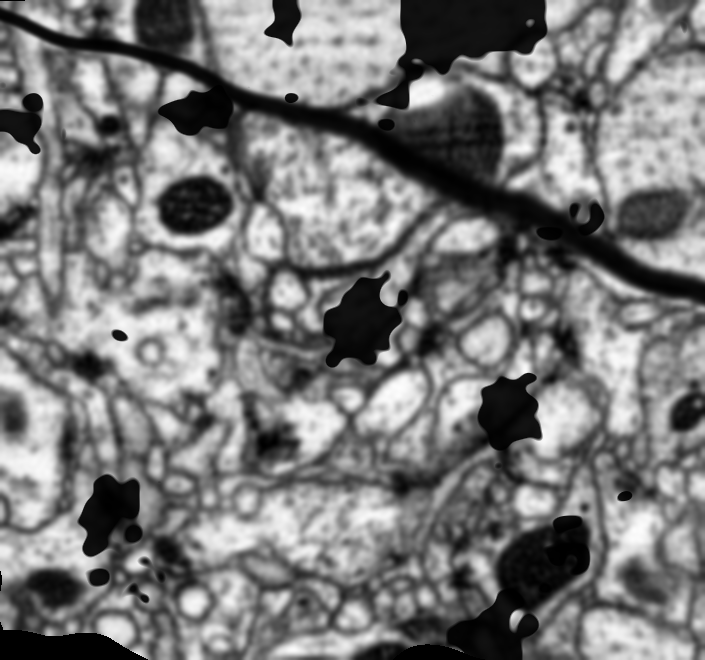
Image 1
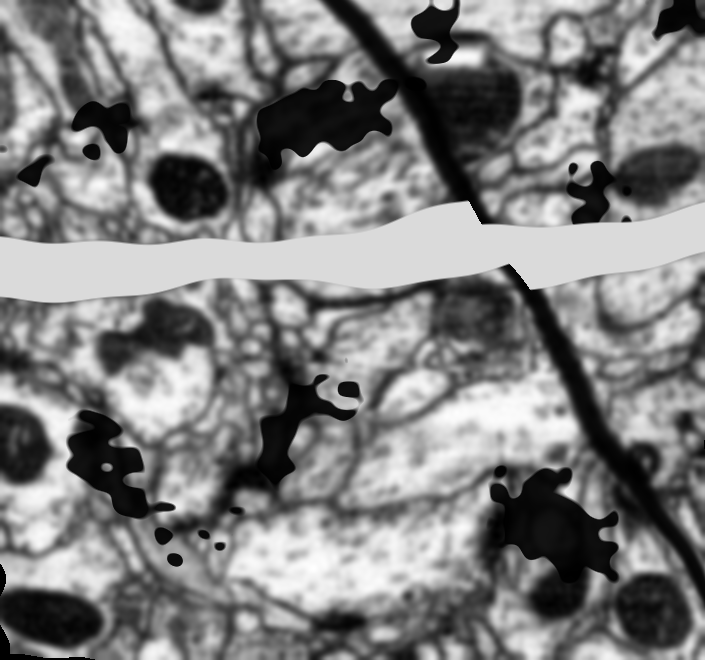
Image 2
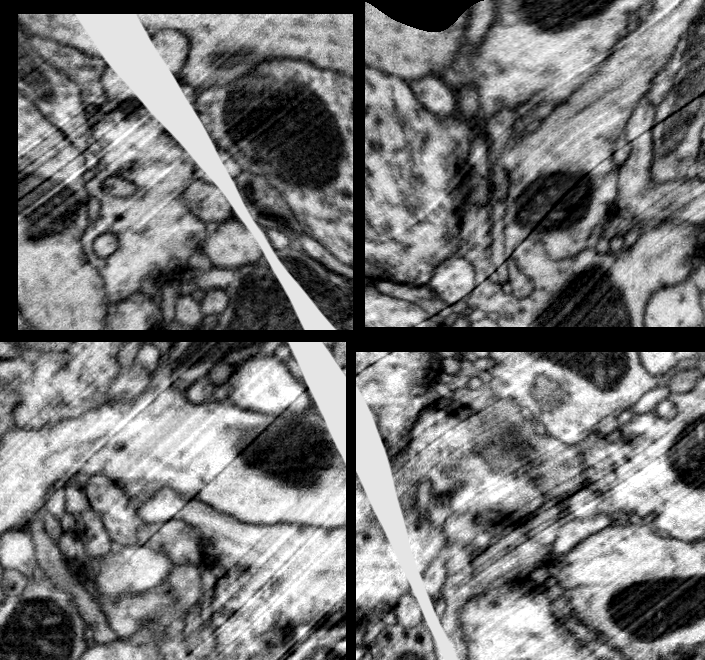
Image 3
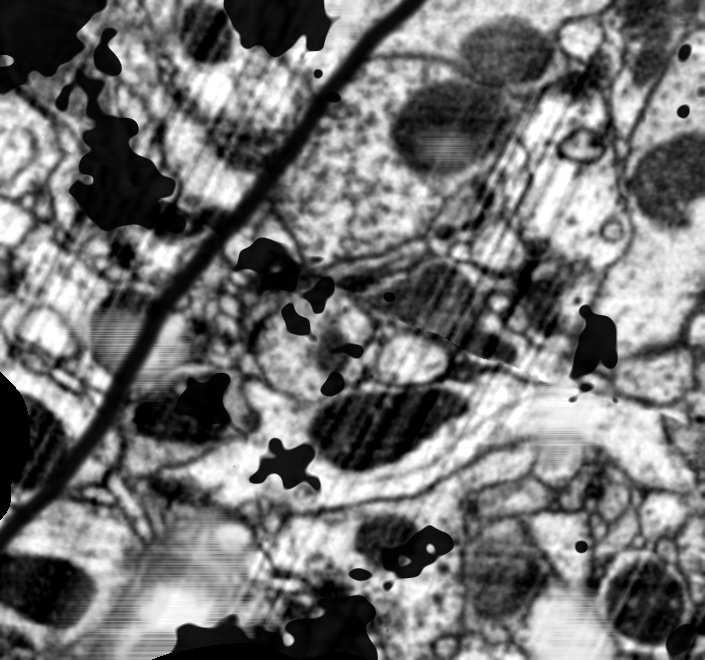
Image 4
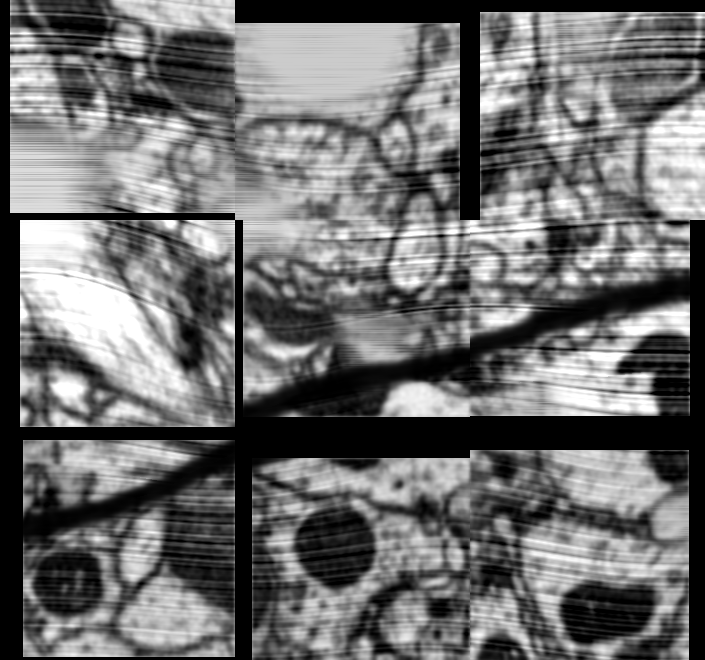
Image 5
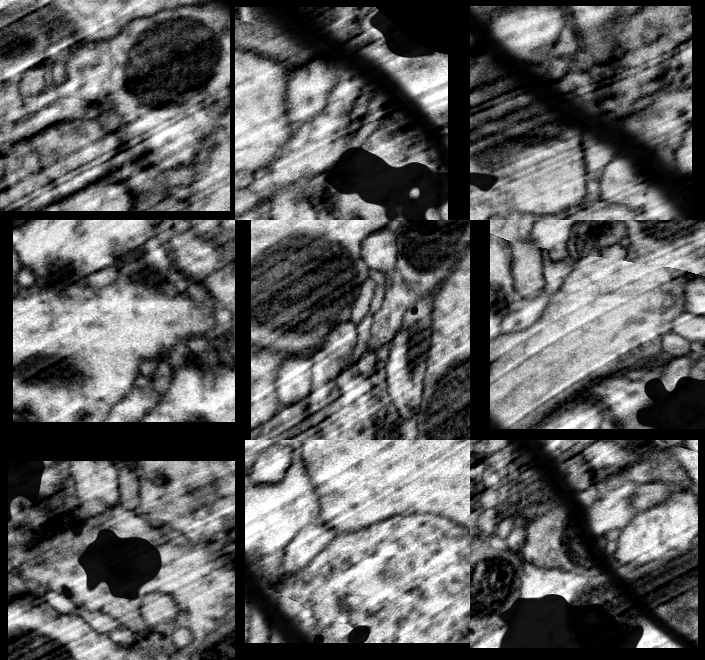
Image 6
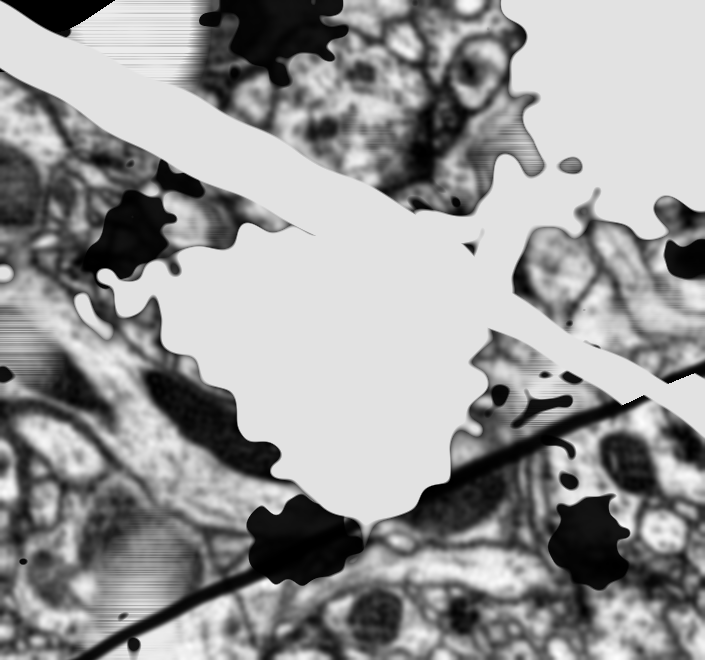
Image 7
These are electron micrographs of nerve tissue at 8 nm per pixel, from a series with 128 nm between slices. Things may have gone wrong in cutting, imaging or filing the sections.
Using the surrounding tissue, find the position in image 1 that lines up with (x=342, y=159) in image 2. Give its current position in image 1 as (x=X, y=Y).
(x=322, y=167)

